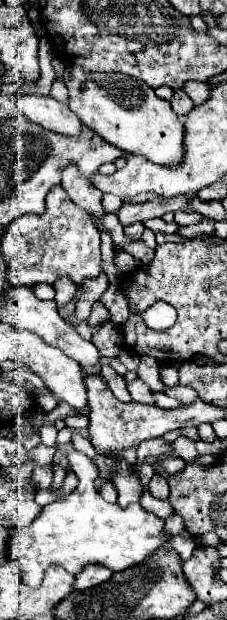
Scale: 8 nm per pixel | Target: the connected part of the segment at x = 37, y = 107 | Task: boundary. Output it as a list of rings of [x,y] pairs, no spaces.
[[[18,95],[20,107],[28,121],[42,125],[48,131],[66,135],[66,137],[80,137],[84,131],[84,125],[78,121],[76,113],[66,103],[60,103],[52,97],[42,95]]]

